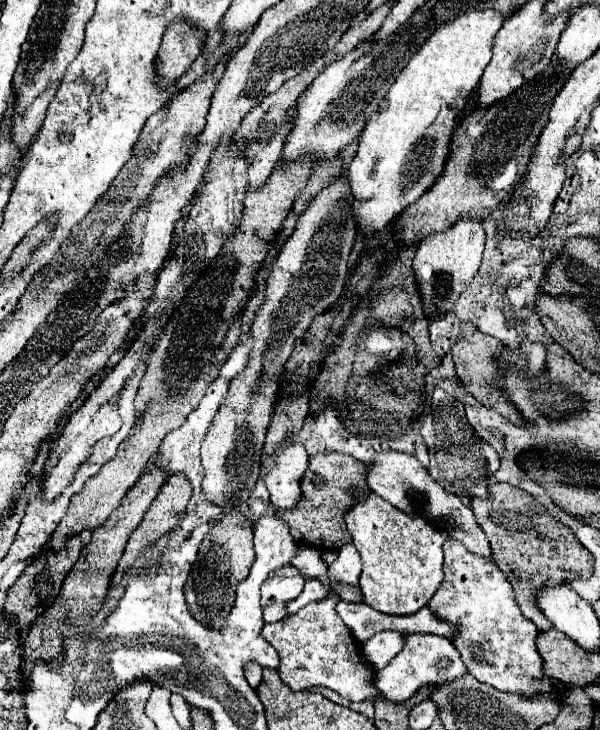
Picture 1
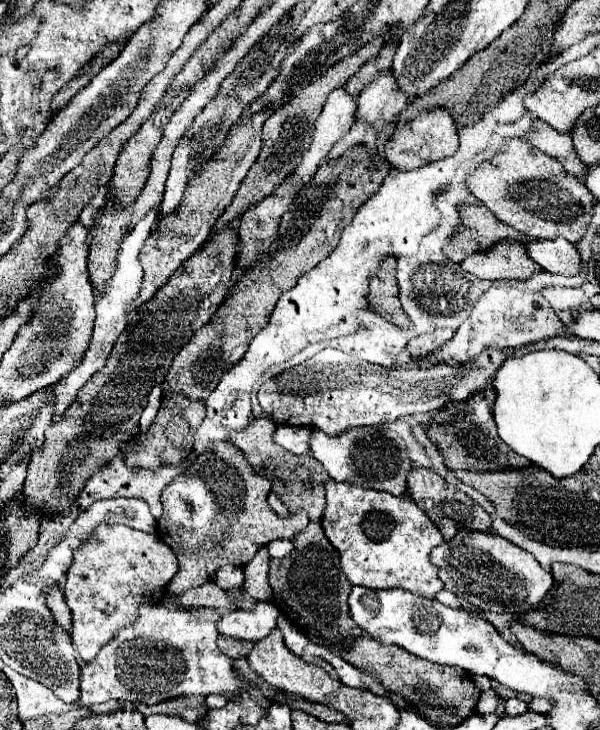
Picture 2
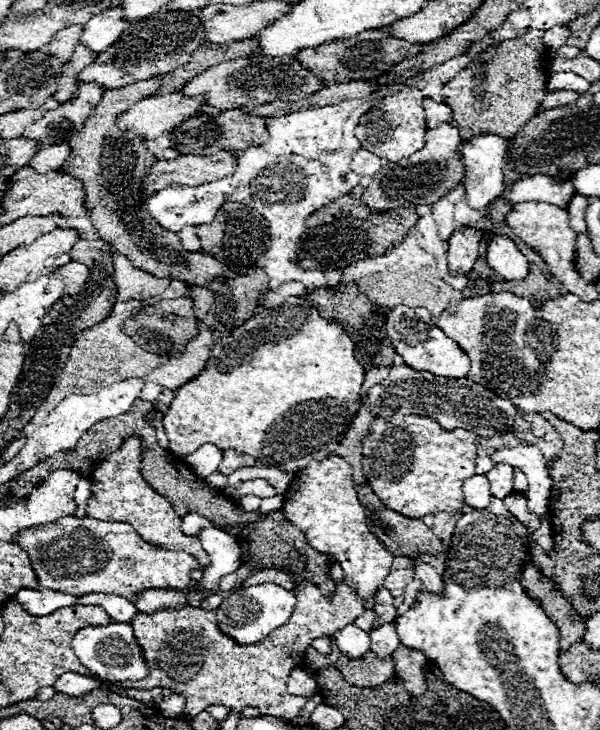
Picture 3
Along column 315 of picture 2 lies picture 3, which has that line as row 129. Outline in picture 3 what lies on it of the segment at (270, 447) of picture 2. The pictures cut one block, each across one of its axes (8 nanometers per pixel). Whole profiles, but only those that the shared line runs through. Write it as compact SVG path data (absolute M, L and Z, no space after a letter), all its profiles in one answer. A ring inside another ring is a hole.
M528 32L516 40L484 48L442 88L442 102L452 108L462 138L484 130L512 138L536 114L536 106L544 100L544 80L550 72L550 52L542 36L544 32Z

